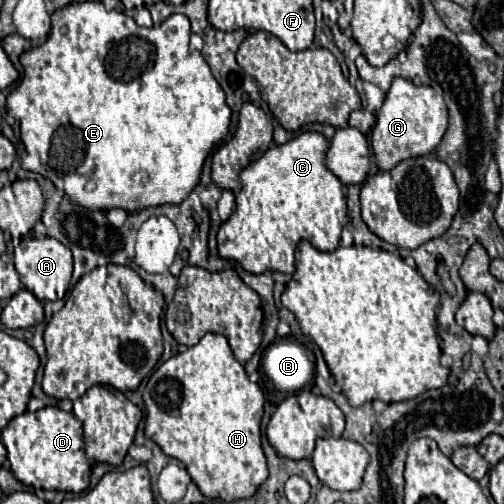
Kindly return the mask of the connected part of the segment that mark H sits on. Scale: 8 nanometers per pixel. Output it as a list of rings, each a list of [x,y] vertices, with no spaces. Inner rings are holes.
[[[205,334],[195,346],[163,362],[147,380],[143,390],[145,400],[145,436],[161,446],[161,450],[181,460],[199,486],[203,496],[221,500],[251,498],[257,488],[267,480],[267,460],[261,448],[261,416],[263,416],[263,390],[253,384],[245,368],[237,362],[231,346],[223,334]]]

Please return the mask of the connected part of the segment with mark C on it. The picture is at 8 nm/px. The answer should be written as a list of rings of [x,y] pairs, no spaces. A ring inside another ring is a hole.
[[[301,132],[287,144],[269,148],[259,160],[251,162],[241,172],[243,190],[235,198],[235,210],[227,222],[221,224],[217,234],[219,254],[223,258],[233,258],[247,272],[259,274],[267,270],[277,270],[285,274],[295,272],[295,246],[299,240],[309,240],[317,250],[331,252],[339,246],[341,230],[347,218],[347,204],[343,186],[339,178],[325,166],[325,152],[329,142],[319,132]]]

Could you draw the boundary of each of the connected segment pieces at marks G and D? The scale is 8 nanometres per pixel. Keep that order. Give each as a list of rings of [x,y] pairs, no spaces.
[[[395,78],[387,98],[377,112],[377,124],[371,132],[371,148],[379,170],[391,170],[405,158],[425,156],[435,150],[447,130],[447,106],[431,86],[415,86],[411,80]]]
[[[47,406],[37,412],[25,412],[15,416],[5,426],[1,440],[7,448],[11,472],[15,478],[31,488],[83,492],[90,485],[91,464],[85,456],[83,426],[71,412]]]

